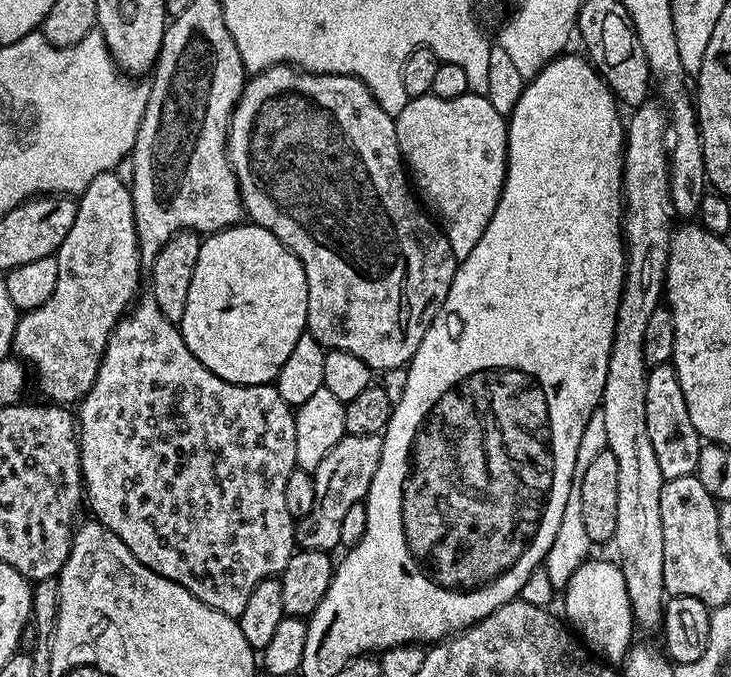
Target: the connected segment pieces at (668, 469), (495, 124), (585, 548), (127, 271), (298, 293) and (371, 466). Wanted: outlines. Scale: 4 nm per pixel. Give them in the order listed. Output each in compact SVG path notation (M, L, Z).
M672 363L654 364L648 369L646 378L646 430L650 430L650 443L658 458L658 470L665 480L686 478L693 475L698 466L698 454L702 438L690 422L690 410L686 410L686 398Z
M429 94L409 99L402 114L394 119L400 155L404 157L411 183L423 207L431 213L450 242L450 250L454 250L457 261L462 261L474 246L478 246L478 238L482 238L504 188L504 178L508 174L508 125L505 117L494 110L487 96L469 94L447 100Z
M597 410L590 414L590 422L586 422L586 430L582 430L582 442L578 442L578 458L574 462L574 478L570 482L570 494L566 497L566 510L562 510L562 522L558 522L558 534L554 534L554 542L550 542L550 550L546 554L542 568L549 575L556 590L563 590L574 578L578 566L582 566L589 559L590 550L593 551L592 540L586 534L584 520L582 519L582 478L590 462L598 458L598 454L606 451L608 439L606 438L606 414Z
M115 171L98 174L98 178L94 178L94 182L90 182L90 186L79 193L74 226L70 226L66 242L62 242L55 255L58 262L58 286L54 286L54 294L50 294L42 306L21 315L14 334L15 355L34 369L35 383L36 380L40 383L41 390L48 395L45 397L61 406L75 405L83 400L90 386L94 386L94 378L98 374L110 334L116 323L131 309L141 291L142 265L132 190L125 177L123 180L116 175L120 174Z
M241 222L221 232L205 235L200 241L186 314L179 322L180 333L190 346L190 354L218 378L235 384L270 384L294 351L298 338L306 335L306 270L302 262L270 230L251 222Z
M345 434L330 450L315 471L314 506L310 514L299 517L296 524L296 543L306 550L322 550L331 553L332 548L341 547L342 517L350 506L361 503L370 490L370 482L374 482L374 470L378 470L382 458L383 435L350 436Z

